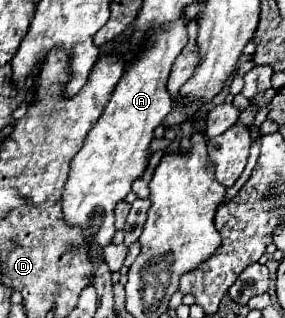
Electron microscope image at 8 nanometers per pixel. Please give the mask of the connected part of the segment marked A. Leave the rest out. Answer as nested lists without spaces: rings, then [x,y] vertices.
[[[181,16],[163,26],[155,24],[149,28],[147,46],[129,62],[101,118],[89,130],[83,148],[71,162],[69,180],[63,190],[63,214],[71,226],[83,228],[93,250],[103,250],[111,244],[115,234],[113,208],[131,192],[131,184],[147,168],[147,148],[153,140],[153,130],[173,108],[165,86],[175,58],[187,44],[185,20],[187,18]]]

